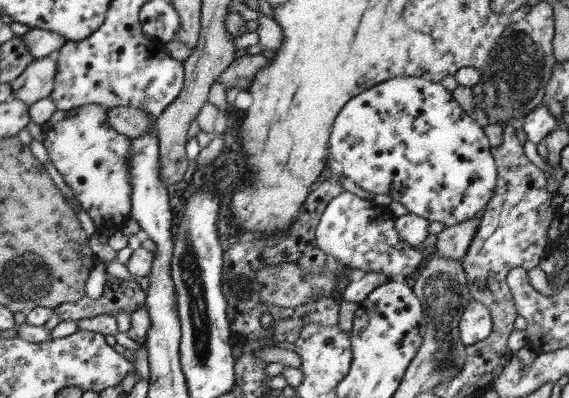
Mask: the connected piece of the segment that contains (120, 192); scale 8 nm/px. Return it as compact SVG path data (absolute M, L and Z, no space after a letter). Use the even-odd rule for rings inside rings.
M98 104L85 105L67 112L67 118L57 122L51 128L45 128L46 139L43 141L48 157L54 163L68 187L72 189L74 197L80 207L90 215L99 231L108 227L114 221L116 227L122 227L131 215L131 195L133 192L129 174L129 154L131 140L118 133L108 123L108 110Z

